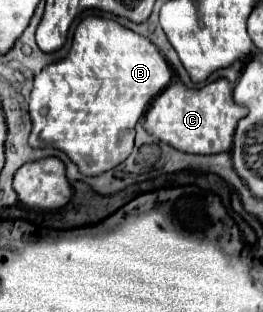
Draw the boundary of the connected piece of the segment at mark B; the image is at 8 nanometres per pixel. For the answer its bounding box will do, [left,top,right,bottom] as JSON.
[30,17,172,175]

